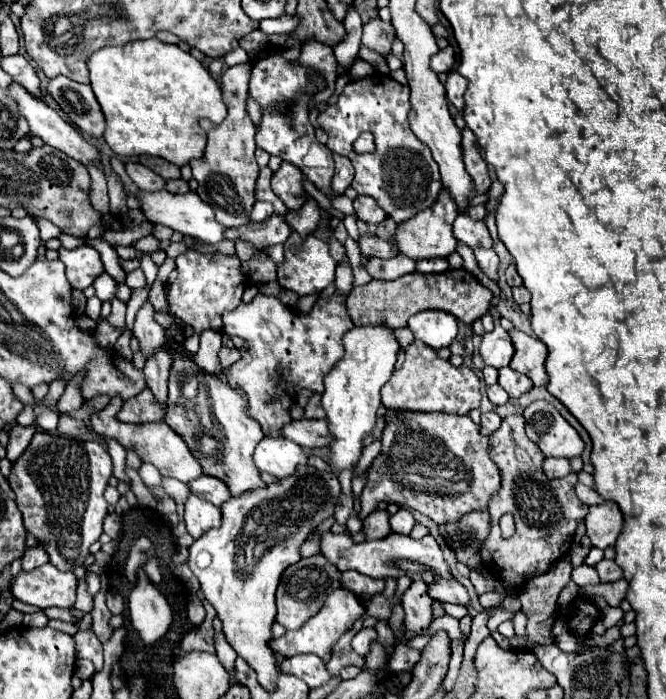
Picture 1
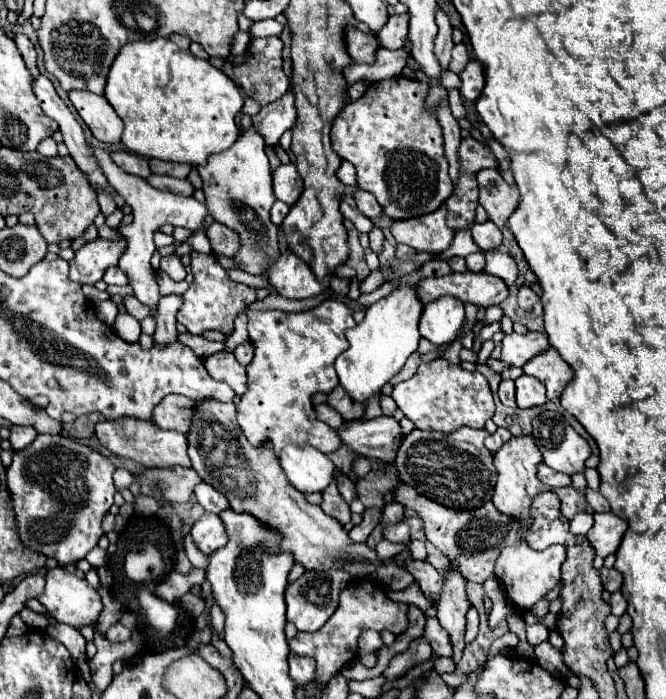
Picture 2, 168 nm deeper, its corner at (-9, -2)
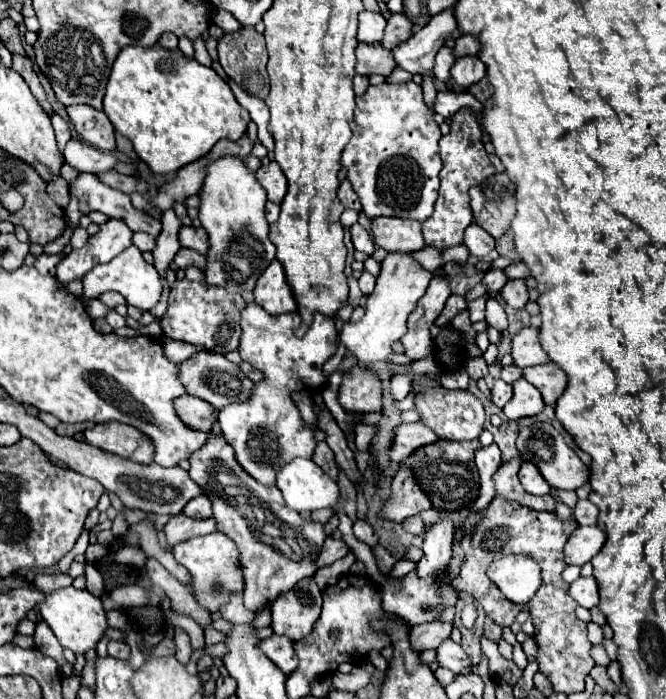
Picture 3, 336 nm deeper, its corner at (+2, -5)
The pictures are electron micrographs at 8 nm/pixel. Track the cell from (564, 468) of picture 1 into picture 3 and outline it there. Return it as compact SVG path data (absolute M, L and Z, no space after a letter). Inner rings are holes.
M522 462L518 476L522 478L522 486L528 494L544 496L550 492L550 486L544 482L544 478L540 478L540 472L532 466L532 462Z

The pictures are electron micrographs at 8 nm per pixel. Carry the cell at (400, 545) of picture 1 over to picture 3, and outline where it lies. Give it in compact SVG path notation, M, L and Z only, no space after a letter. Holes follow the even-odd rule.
M210 434L208 444L190 456L190 466L190 476L212 502L216 528L238 546L246 582L244 606L248 606L250 612L260 614L266 604L272 604L298 580L316 572L312 560L318 556L326 538L322 524L302 518L296 510L288 508L276 486L264 486L244 474L234 458L234 450L224 438L214 438ZM212 470L216 472L212 474Z

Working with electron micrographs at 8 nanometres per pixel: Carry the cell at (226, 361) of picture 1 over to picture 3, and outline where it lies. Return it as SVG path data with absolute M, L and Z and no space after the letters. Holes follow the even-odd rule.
M196 352L196 354L192 354L188 360L184 360L178 366L178 374L180 374L180 382L184 384L188 394L210 402L218 410L228 406L228 404L232 404L232 402L248 400L248 396L250 396L250 392L254 388L254 382L248 380L240 372L240 368L236 364L232 364L230 360L226 360L220 354L210 354L210 352ZM222 372L226 372L230 376L236 376L242 382L240 394L226 396L226 394L222 394L220 388L212 386L212 384L222 386L222 380L220 380Z

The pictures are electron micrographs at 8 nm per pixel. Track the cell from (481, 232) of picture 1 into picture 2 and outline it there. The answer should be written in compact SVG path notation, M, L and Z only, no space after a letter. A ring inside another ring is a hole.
M493 221L475 223L471 227L471 233L473 233L473 239L481 251L491 251L501 245L501 231Z

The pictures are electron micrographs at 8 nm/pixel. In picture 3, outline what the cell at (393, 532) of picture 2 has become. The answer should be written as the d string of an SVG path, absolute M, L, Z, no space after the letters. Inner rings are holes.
M356 520L356 522L354 522L354 536L356 536L360 542L368 544L368 546L376 546L376 544L378 544L378 538L376 538L376 534L374 534L374 530L372 530L372 526L370 526L368 522Z

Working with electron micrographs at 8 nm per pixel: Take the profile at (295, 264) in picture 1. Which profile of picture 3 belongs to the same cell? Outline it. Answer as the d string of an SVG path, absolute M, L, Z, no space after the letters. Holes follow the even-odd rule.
M274 260L258 278L254 288L254 302L260 304L268 314L296 312L292 290L286 282L284 270L278 260Z

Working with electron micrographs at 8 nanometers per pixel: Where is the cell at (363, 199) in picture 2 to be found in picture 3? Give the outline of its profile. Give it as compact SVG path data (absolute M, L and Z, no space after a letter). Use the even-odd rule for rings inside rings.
M344 178L344 180L342 180L340 190L338 190L338 198L340 198L340 202L342 202L346 208L352 208L352 210L358 210L358 212L360 212L358 196L356 196L354 188L350 186L350 180L348 180L348 178Z

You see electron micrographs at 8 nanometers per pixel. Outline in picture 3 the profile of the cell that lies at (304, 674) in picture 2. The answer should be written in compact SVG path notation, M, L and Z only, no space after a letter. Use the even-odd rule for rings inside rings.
M272 634L270 638L262 640L258 644L258 648L284 672L284 674L292 674L298 666L298 658L294 654L294 644L290 638L286 636L278 636Z

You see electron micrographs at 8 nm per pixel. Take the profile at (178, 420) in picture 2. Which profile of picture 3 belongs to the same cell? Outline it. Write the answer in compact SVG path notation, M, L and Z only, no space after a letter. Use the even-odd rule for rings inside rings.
M184 394L176 400L176 412L188 426L202 432L210 432L212 424L216 422L214 408L206 400L200 400L190 394Z

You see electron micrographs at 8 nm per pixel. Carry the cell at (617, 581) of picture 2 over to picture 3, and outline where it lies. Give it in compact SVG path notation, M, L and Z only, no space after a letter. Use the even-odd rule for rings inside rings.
M592 576L588 578L578 578L576 582L570 584L570 596L582 606L582 608L594 608L598 606L598 586Z

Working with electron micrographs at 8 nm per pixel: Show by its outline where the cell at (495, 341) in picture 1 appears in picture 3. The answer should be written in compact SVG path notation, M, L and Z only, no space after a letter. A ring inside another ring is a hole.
M528 326L512 338L512 358L514 358L514 364L520 368L550 362L548 354L546 352L542 354L542 346L538 340L538 328Z

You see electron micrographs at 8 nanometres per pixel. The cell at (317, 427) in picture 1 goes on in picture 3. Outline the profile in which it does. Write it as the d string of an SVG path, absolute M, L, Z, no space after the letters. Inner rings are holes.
M422 422L400 424L398 432L396 432L396 440L394 440L392 450L390 450L390 458L394 462L402 462L414 450L418 450L422 446L428 446L432 442L438 442L438 440L440 438L436 436L436 432L430 430L428 426L424 426Z

